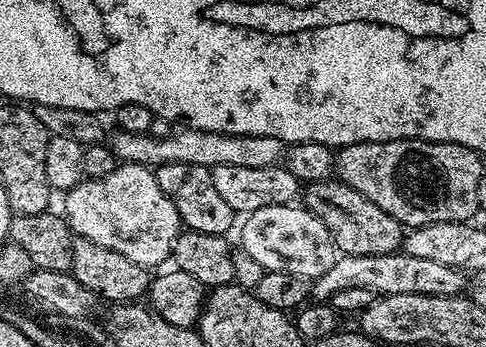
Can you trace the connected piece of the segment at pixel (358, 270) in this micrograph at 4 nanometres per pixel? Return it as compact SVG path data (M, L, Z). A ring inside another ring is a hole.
M398 251L395 253L388 253L387 255L351 255L346 257L344 255L338 256L335 263L331 263L331 267L327 267L327 271L323 271L323 275L319 275L314 278L311 285L311 295L312 298L319 303L329 303L332 302L333 296L339 291L347 291L350 287L363 287L367 291L371 291L375 295L380 295L386 297L387 295L447 295L448 297L455 297L464 294L467 289L467 277L462 270L456 269L455 267L446 267L443 263L434 263L431 259L418 259L415 255L407 255L403 251Z

